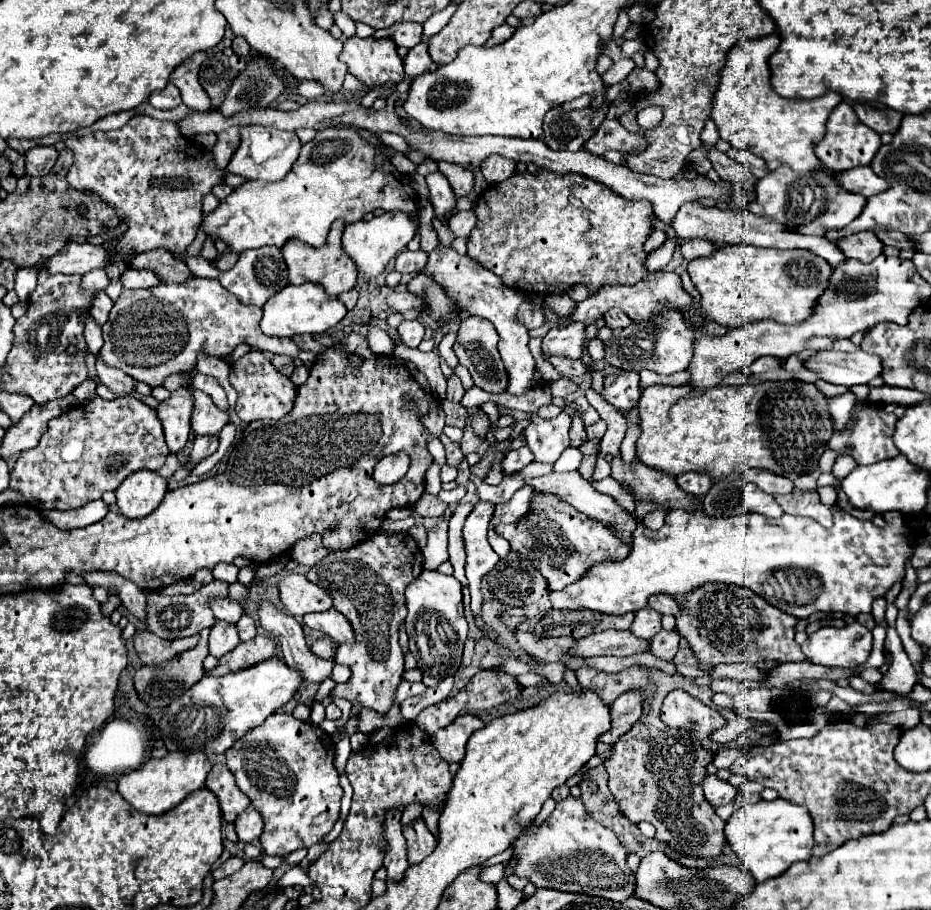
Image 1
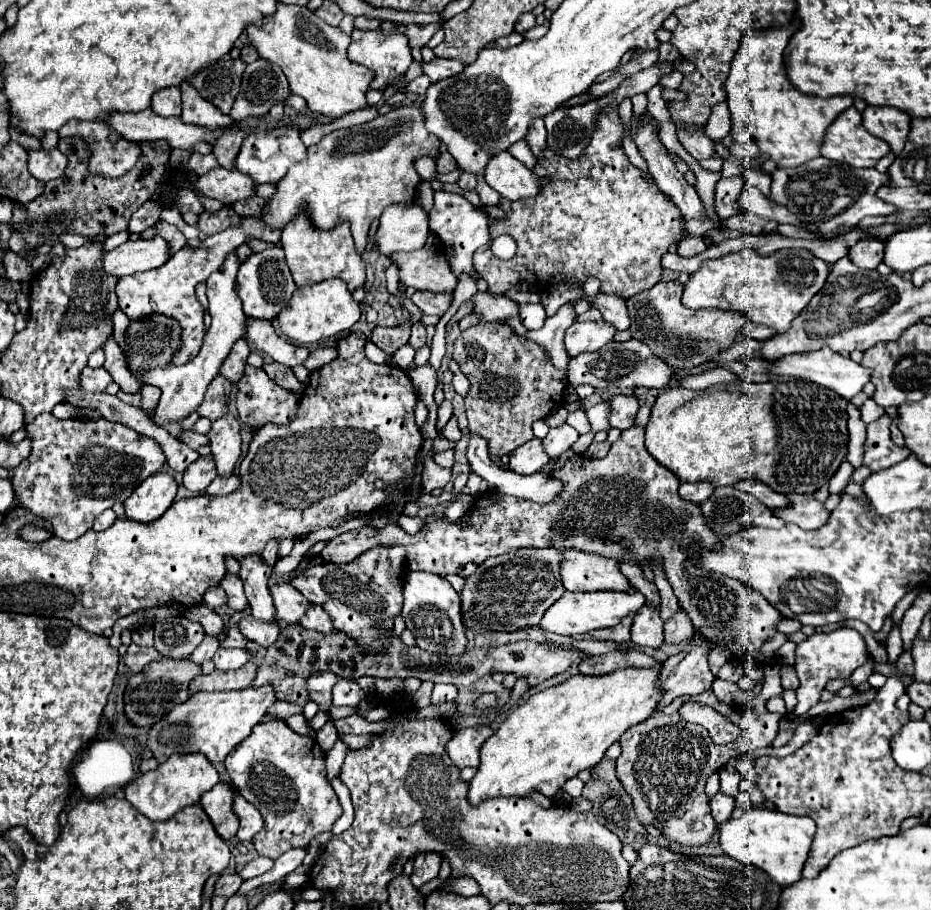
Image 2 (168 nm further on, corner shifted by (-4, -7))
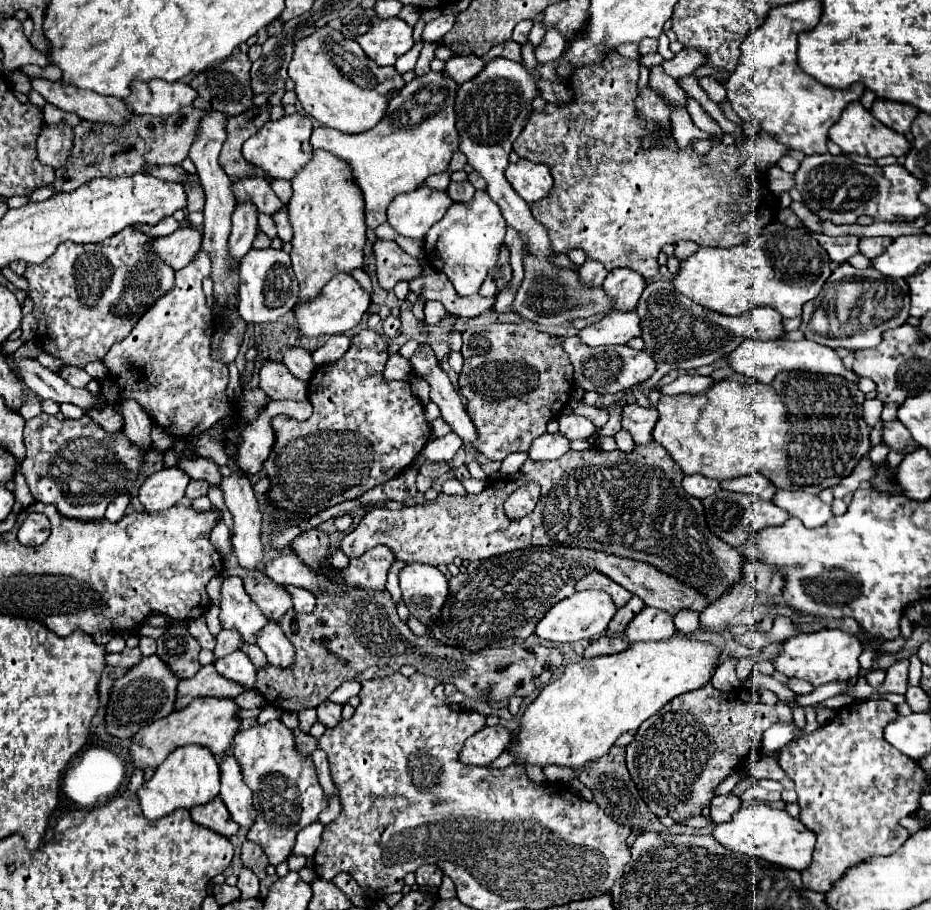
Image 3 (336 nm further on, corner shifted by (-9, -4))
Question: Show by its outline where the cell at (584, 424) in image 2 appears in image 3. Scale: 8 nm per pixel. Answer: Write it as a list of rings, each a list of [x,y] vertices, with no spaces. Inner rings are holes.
[[[616,403],[608,406],[610,411],[609,422],[607,422],[598,432],[599,436],[611,436],[614,437],[621,429],[621,413],[622,407]]]

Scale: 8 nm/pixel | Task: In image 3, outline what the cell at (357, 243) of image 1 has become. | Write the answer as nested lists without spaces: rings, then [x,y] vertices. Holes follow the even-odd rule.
[[[420,186],[414,192],[396,196],[388,206],[390,226],[408,238],[424,238],[434,222],[438,222],[452,200],[446,190]]]

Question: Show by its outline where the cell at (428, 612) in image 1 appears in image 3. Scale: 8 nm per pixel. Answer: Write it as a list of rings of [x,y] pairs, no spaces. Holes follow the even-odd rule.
[[[418,562],[406,564],[400,570],[400,588],[412,616],[426,626],[438,616],[438,610],[442,608],[442,602],[446,602],[448,594],[444,574],[436,566]]]

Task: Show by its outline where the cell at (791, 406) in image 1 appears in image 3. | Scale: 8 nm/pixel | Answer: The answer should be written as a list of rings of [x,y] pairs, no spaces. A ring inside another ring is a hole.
[[[782,372],[770,386],[726,378],[702,394],[662,396],[656,406],[660,416],[652,436],[670,452],[684,474],[702,474],[720,482],[760,472],[776,488],[818,494],[850,476],[870,450],[870,430],[862,418],[862,404],[864,392],[854,382],[832,374]]]

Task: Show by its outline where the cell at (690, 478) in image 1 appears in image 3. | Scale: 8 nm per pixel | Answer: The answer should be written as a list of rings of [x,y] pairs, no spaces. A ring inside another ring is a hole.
[[[692,474],[692,476],[684,476],[684,478],[682,478],[682,488],[684,488],[690,496],[702,500],[702,498],[708,498],[708,496],[712,496],[714,492],[718,492],[718,490],[720,490],[720,484],[718,484],[716,480],[712,480],[712,478],[702,476],[702,474]]]

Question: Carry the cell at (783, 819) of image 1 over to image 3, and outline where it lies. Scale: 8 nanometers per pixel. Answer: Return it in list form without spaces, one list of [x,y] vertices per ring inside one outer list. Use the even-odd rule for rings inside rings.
[[[752,804],[748,808],[740,808],[730,822],[716,824],[712,836],[732,852],[762,858],[794,870],[804,870],[810,864],[814,850],[814,834],[810,834],[810,830],[806,830],[800,820],[792,818],[788,812],[774,810],[768,804]]]

